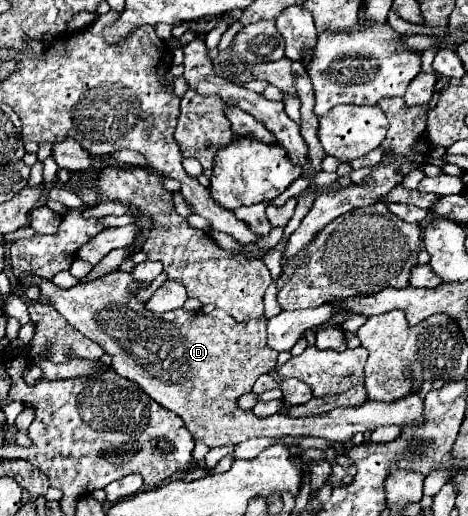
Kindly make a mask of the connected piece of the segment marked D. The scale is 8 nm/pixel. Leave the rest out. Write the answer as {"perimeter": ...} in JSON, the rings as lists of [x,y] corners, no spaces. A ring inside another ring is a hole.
{"perimeter":[[[121,270],[103,276],[95,282],[77,284],[69,290],[61,290],[51,280],[25,280],[21,284],[21,290],[37,284],[41,288],[41,294],[51,300],[51,304],[67,318],[69,324],[73,324],[79,332],[83,332],[87,338],[95,340],[105,353],[113,358],[113,370],[119,376],[125,376],[141,386],[143,392],[147,392],[157,404],[163,408],[175,412],[189,432],[193,434],[195,442],[203,442],[209,448],[217,446],[237,446],[247,438],[285,438],[285,436],[321,436],[331,442],[349,442],[357,432],[373,432],[379,426],[411,426],[423,422],[423,398],[417,394],[405,396],[397,402],[373,402],[367,400],[361,404],[361,408],[335,408],[329,414],[319,416],[307,416],[307,418],[291,418],[291,416],[271,416],[271,418],[257,418],[251,410],[241,410],[237,400],[241,395],[252,391],[253,384],[261,374],[267,374],[277,366],[277,352],[267,346],[267,318],[257,318],[249,322],[237,322],[233,320],[225,310],[213,310],[211,314],[203,312],[185,312],[183,308],[169,312],[169,314],[153,314],[145,308],[141,300],[137,300],[137,292],[145,288],[145,284],[137,282],[131,274],[125,274]],[[127,338],[133,338],[133,346],[121,346]]]}

